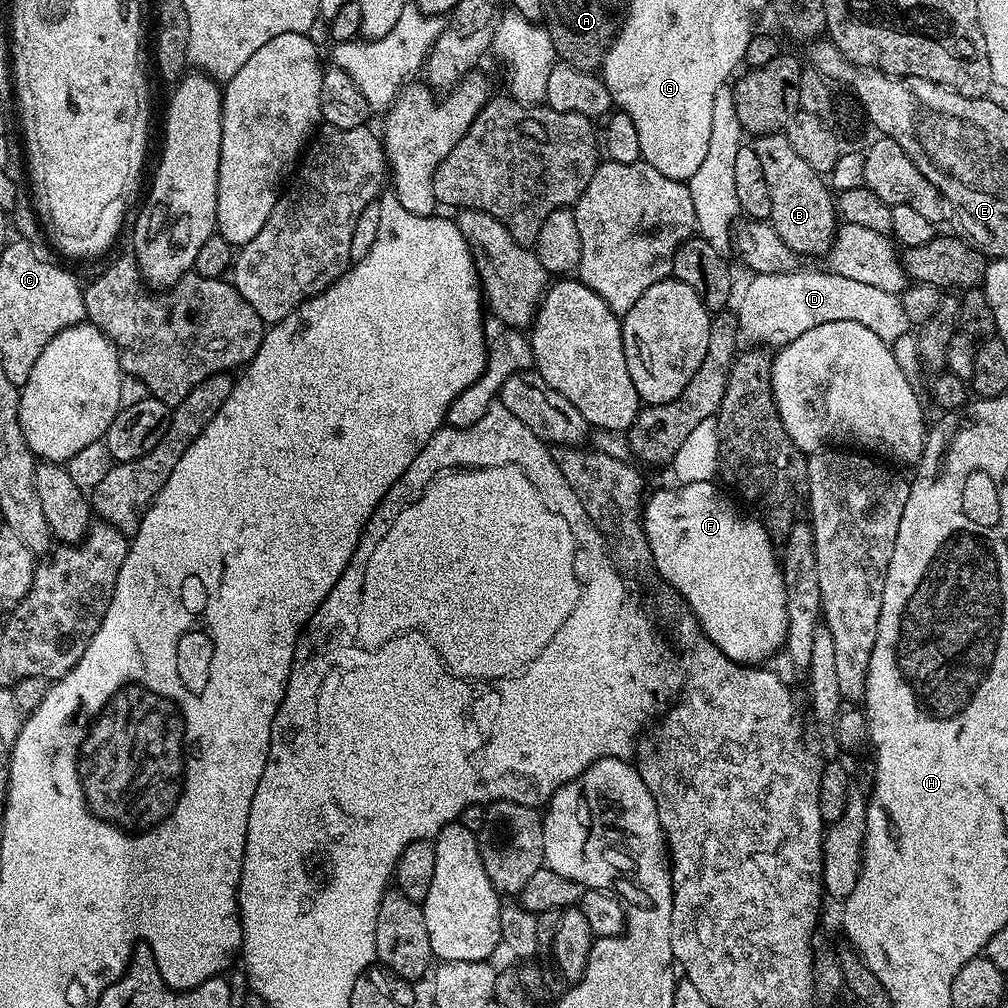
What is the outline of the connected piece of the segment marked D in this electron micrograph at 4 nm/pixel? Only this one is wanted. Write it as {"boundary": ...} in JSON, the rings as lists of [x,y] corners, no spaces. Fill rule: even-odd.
{"boundary":[[[793,270],[782,274],[756,274],[744,288],[740,296],[740,309],[735,309],[734,315],[740,335],[745,341],[749,340],[752,346],[768,346],[773,344],[773,349],[779,350],[790,343],[794,338],[806,334],[806,330],[814,330],[814,326],[822,326],[826,322],[858,322],[866,326],[866,330],[874,330],[878,338],[889,344],[902,338],[902,334],[910,331],[906,318],[906,310],[902,310],[902,302],[895,292],[878,290],[878,286],[866,286],[866,282],[854,282],[850,278],[834,276],[827,270],[821,272],[800,272]]]}

